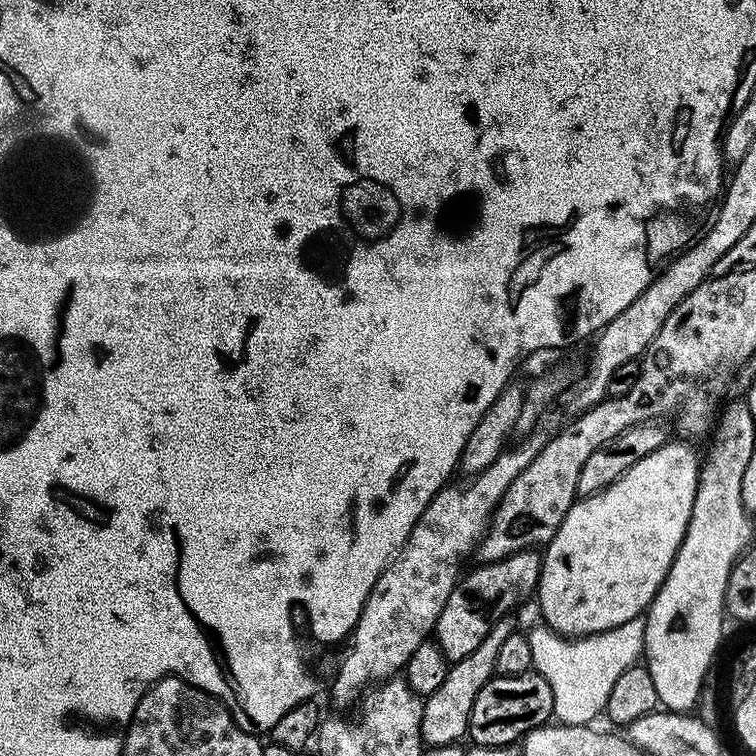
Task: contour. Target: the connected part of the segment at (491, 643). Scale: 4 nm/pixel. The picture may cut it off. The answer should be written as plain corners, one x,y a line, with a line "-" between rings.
493,627
487,638
473,650
469,656
455,661
445,671
444,680
438,690
424,700
424,713
420,719
420,738
425,745
455,745
468,731
468,719
474,706
474,698
478,690
487,680
493,679
498,658
498,646
502,646
505,629

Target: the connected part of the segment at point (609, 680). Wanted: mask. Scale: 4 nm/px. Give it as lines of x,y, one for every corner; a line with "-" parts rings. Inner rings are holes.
627,620
606,632
566,639
547,626
539,626
527,633
532,651
532,668
544,676
552,690
553,717
561,725
581,727
592,722
607,707
614,682
626,669
635,665
644,647
644,620

